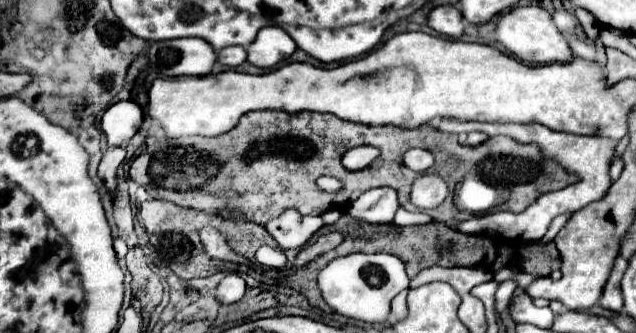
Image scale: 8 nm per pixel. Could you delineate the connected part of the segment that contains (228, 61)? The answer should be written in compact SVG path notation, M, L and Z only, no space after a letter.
M224 47L218 53L218 63L226 65L226 67L238 67L246 61L246 51L242 47Z

